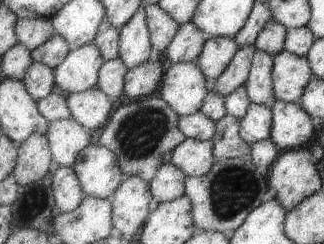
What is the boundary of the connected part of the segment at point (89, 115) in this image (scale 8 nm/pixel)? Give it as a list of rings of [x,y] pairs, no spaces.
[[[98,86],[67,96],[73,119],[90,131],[106,126],[112,116],[113,100]]]

